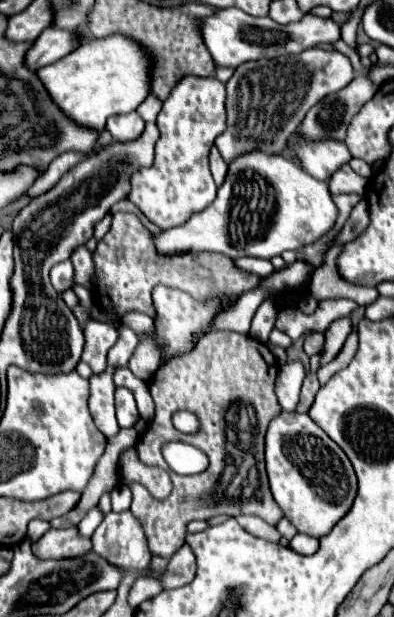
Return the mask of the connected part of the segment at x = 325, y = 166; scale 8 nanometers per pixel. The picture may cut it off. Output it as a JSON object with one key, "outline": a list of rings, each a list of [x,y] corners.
{"outline":[[[300,131],[290,135],[286,151],[306,173],[320,181],[328,181],[328,177],[340,169],[340,165],[346,165],[352,159],[344,141],[316,139],[304,143]]]}

